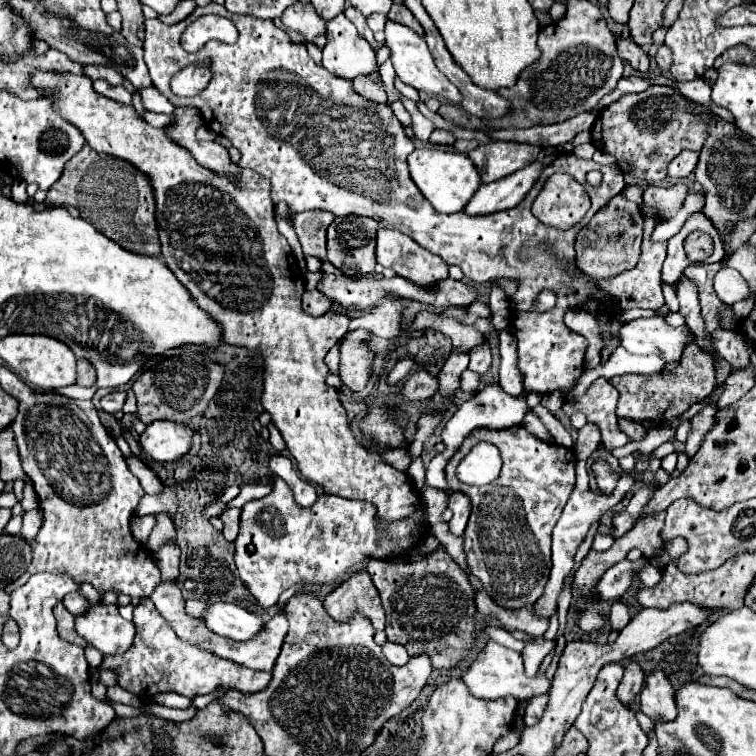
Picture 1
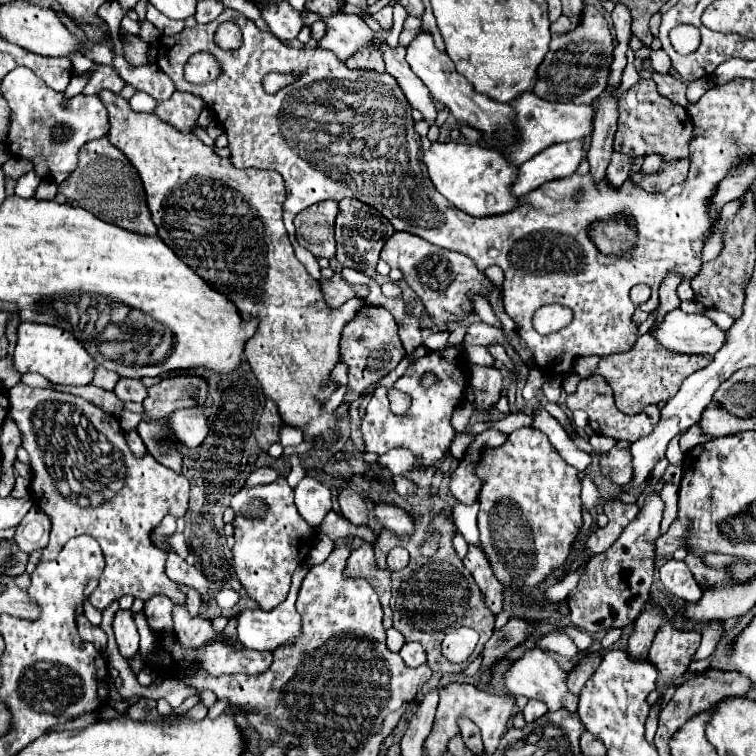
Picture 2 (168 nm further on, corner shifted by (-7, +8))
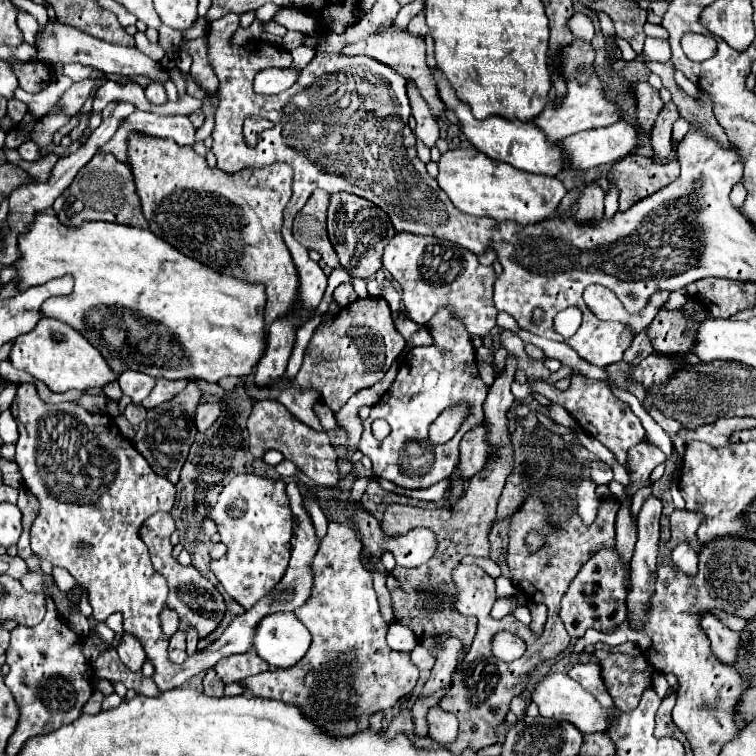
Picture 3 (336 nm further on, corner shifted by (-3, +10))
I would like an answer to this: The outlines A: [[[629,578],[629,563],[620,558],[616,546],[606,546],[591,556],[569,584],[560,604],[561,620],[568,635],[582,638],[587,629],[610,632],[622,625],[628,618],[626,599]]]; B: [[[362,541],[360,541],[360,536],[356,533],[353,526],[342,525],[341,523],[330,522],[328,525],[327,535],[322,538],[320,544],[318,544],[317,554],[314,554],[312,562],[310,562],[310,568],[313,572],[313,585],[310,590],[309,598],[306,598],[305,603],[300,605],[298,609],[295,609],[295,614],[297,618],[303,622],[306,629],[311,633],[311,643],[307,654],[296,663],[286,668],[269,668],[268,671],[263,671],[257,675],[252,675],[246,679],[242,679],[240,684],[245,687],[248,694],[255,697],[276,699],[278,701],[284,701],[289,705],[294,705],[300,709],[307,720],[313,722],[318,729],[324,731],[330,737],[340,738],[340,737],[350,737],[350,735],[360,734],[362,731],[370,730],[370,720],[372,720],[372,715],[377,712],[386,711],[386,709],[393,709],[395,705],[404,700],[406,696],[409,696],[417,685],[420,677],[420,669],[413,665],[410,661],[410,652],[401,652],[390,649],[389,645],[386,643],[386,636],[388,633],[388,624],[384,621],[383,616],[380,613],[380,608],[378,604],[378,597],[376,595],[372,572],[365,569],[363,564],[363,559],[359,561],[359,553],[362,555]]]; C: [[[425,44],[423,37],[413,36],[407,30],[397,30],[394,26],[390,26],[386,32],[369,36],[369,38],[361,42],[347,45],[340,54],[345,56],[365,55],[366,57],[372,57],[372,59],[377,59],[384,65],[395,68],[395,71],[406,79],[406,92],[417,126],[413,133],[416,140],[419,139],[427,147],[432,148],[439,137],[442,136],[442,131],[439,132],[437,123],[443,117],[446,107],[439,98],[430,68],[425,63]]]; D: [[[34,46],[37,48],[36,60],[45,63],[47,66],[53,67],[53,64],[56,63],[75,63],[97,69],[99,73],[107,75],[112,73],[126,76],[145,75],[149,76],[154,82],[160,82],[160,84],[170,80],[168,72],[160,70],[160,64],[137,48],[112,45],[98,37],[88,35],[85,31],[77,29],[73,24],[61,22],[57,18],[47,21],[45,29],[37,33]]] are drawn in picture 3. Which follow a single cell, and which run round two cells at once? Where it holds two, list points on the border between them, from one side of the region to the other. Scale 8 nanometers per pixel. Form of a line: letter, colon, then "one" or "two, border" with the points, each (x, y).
A: one
B: one
C: two, border (407, 81), (410, 79), (414, 83), (430, 108), (431, 113), (438, 119)
D: one

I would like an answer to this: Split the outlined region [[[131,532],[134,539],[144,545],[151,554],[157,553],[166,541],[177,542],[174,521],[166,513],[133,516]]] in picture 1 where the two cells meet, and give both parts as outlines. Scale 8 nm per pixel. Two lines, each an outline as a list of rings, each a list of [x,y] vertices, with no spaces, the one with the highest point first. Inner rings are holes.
[[[158,513],[155,515],[155,520],[153,531],[150,532],[148,541],[144,544],[151,554],[157,553],[160,546],[166,541],[177,542],[174,521],[166,513]]]
[[[148,514],[143,517],[133,516],[131,520],[131,532],[135,540],[138,540],[138,543],[144,545],[147,543],[150,532],[153,531],[155,524],[155,515]]]

